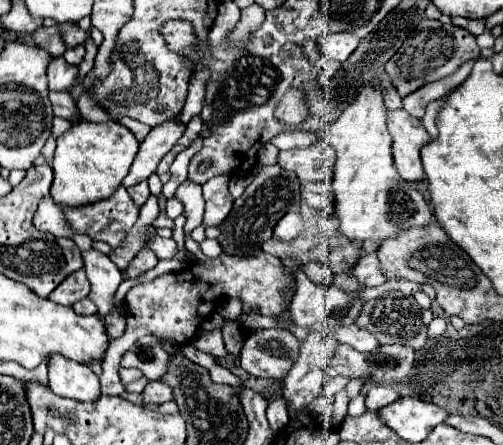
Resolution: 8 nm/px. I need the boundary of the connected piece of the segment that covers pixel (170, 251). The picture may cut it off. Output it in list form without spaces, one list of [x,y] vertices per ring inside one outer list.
[[[154,236],[150,240],[150,250],[156,254],[158,260],[168,260],[176,254],[176,242],[172,238],[160,238],[160,236]]]

